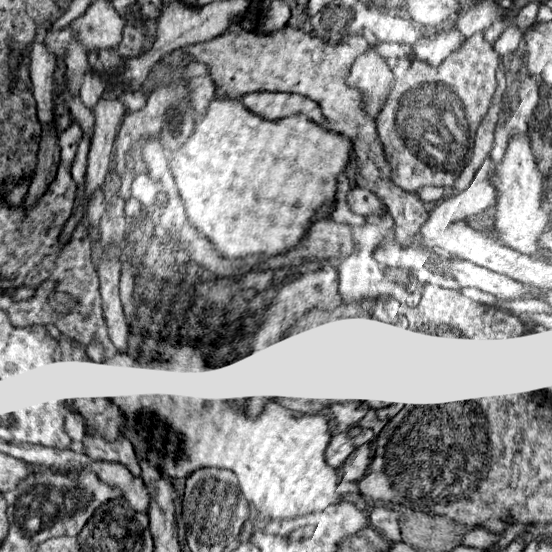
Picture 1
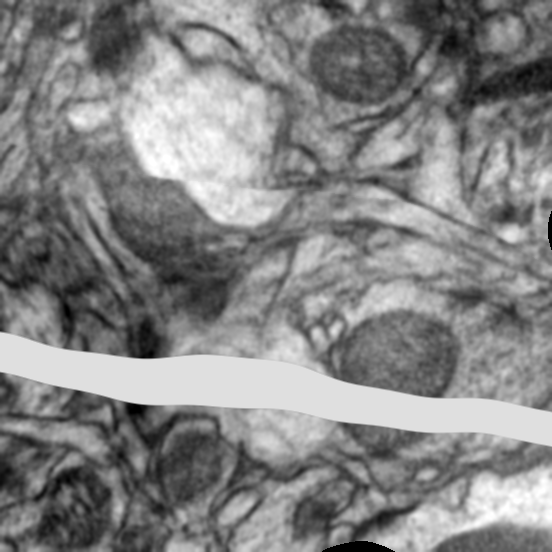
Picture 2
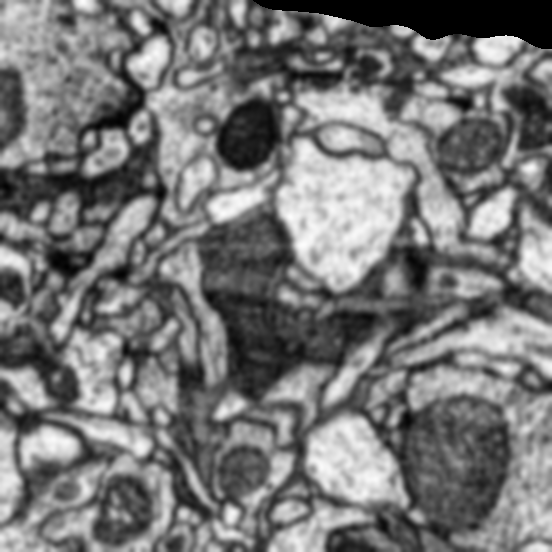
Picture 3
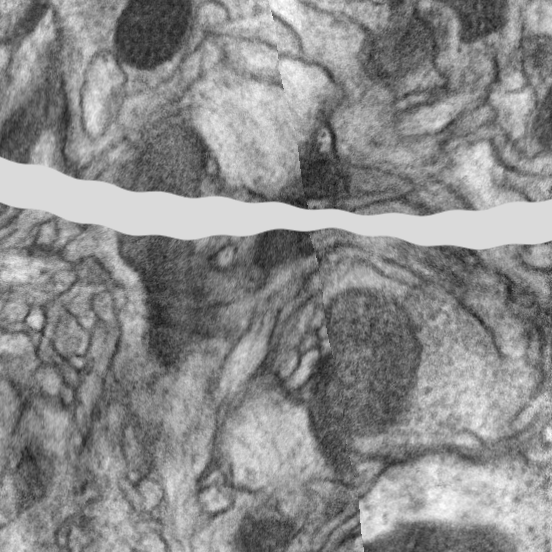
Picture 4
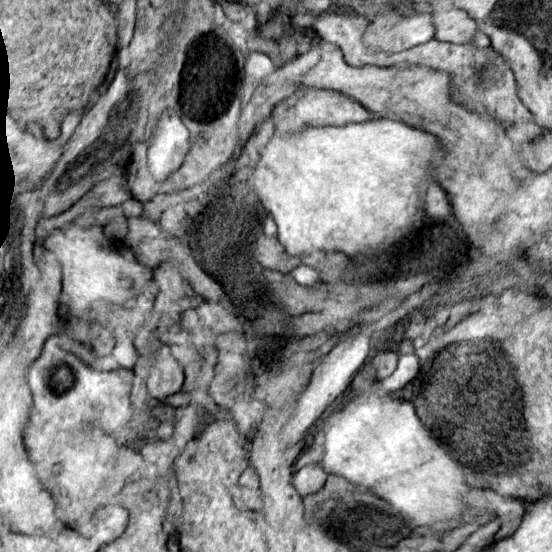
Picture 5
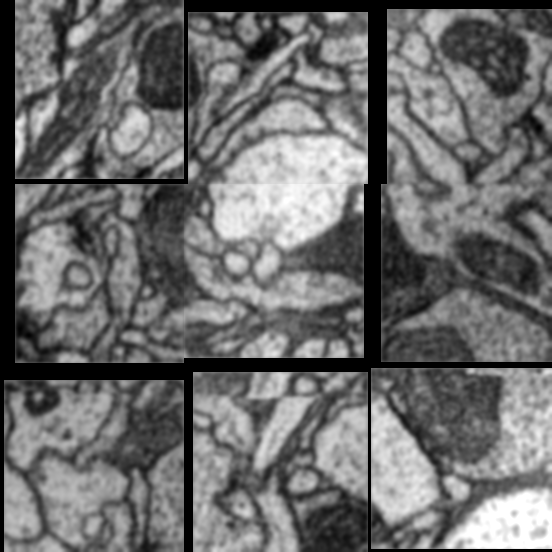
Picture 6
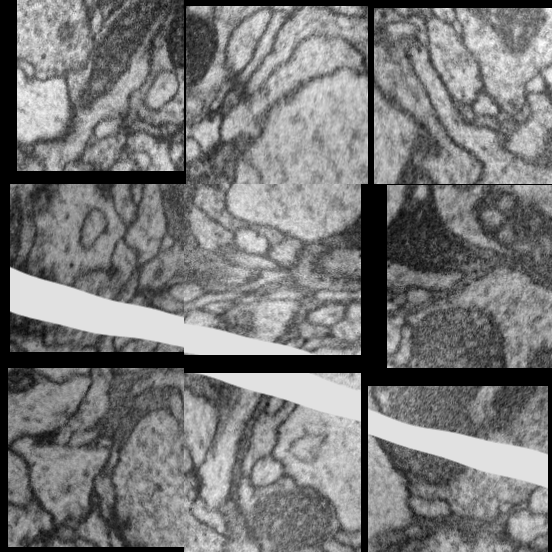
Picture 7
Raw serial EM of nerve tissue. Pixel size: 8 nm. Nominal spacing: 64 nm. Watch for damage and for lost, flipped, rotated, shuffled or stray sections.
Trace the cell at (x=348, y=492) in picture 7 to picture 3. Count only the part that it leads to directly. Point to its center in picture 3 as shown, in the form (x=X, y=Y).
(x=352, y=464)

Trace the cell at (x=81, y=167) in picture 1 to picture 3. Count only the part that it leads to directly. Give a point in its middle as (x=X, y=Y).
(x=115, y=148)

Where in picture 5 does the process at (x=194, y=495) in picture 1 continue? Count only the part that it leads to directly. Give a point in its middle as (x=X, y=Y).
(x=284, y=509)

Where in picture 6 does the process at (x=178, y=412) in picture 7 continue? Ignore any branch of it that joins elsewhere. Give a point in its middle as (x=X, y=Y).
(x=199, y=421)

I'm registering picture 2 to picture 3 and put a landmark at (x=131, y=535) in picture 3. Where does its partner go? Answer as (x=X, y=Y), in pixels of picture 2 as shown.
(x=85, y=526)

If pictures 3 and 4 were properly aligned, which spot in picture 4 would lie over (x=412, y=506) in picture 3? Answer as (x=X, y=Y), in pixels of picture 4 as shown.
(x=317, y=461)

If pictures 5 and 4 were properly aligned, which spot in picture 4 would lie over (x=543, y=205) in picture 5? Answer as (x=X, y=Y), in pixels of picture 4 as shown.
(x=424, y=159)

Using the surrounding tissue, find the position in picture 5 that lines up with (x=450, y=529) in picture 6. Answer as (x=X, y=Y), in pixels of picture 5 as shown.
(x=498, y=546)

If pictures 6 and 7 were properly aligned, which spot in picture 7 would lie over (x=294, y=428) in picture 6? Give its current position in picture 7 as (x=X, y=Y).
(x=251, y=416)

